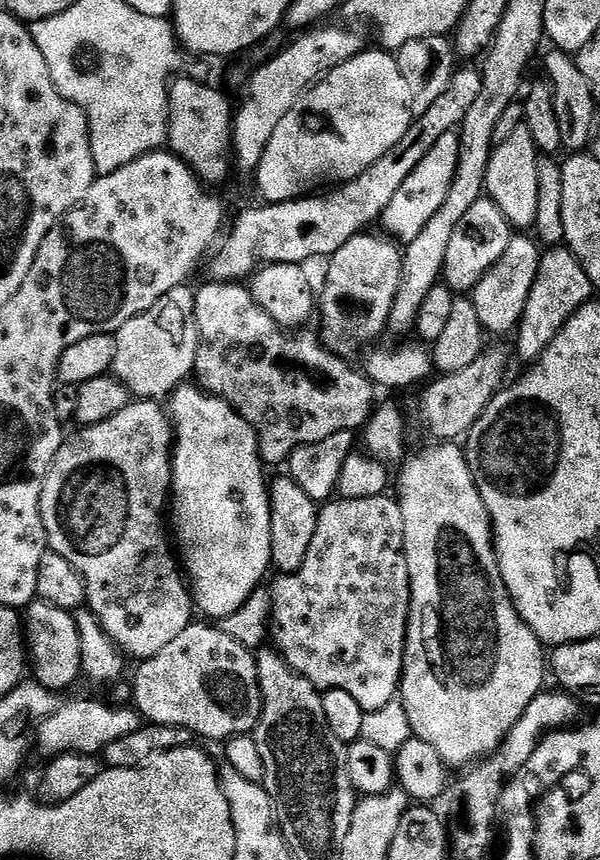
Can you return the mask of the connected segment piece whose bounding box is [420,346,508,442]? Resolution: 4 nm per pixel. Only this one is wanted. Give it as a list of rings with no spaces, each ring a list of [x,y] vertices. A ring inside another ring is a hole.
[[[488,346],[478,354],[478,358],[474,358],[474,362],[470,362],[470,366],[466,366],[466,370],[436,378],[440,380],[433,379],[420,396],[420,416],[424,419],[429,434],[433,436],[431,439],[436,442],[456,442],[467,437],[474,422],[478,422],[482,410],[486,410],[486,406],[505,383],[504,371],[507,368],[507,354],[500,348]]]

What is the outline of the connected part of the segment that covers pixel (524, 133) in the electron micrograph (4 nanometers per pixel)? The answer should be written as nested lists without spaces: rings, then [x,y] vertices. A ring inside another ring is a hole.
[[[521,126],[506,138],[506,142],[495,145],[492,157],[486,170],[487,199],[493,200],[508,219],[508,223],[516,230],[528,230],[536,223],[538,214],[538,162],[540,156],[536,151],[534,138],[530,138],[530,130]]]

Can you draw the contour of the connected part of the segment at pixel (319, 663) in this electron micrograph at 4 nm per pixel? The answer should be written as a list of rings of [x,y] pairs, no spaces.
[[[385,494],[374,498],[354,498],[345,500],[333,498],[319,509],[318,526],[314,530],[314,542],[310,542],[310,550],[306,550],[306,562],[296,572],[277,575],[276,585],[271,585],[272,619],[270,621],[271,639],[276,639],[275,651],[283,656],[285,662],[294,671],[306,678],[314,687],[327,690],[346,690],[358,706],[362,706],[365,713],[382,710],[392,700],[397,699],[400,691],[400,678],[404,675],[404,647],[408,637],[408,615],[412,605],[412,587],[410,586],[410,570],[406,566],[404,553],[404,527],[402,526],[402,510],[399,499]]]

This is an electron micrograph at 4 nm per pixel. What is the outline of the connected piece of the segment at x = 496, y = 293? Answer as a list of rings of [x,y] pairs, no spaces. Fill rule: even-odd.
[[[518,234],[513,237],[509,245],[507,254],[499,259],[500,272],[493,272],[490,269],[490,276],[483,277],[484,284],[478,284],[480,292],[472,289],[470,299],[478,313],[479,321],[482,322],[487,333],[506,334],[513,333],[520,323],[522,310],[525,309],[526,298],[529,297],[530,288],[533,285],[534,278],[537,276],[540,257],[542,255],[539,243],[529,235]]]

